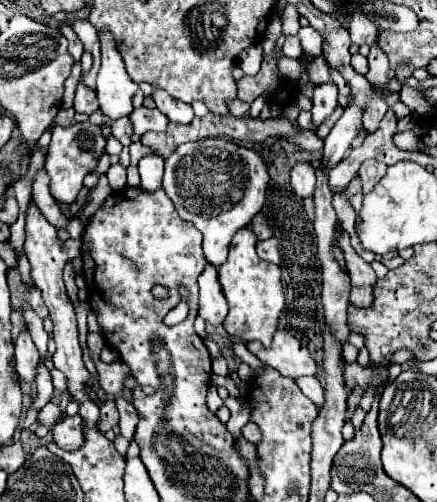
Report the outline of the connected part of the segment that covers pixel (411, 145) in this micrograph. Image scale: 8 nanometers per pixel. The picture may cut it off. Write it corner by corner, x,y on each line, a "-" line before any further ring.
412,130
397,133
393,137
393,142
399,149
407,149
407,151
419,151
419,145
421,145
419,135

